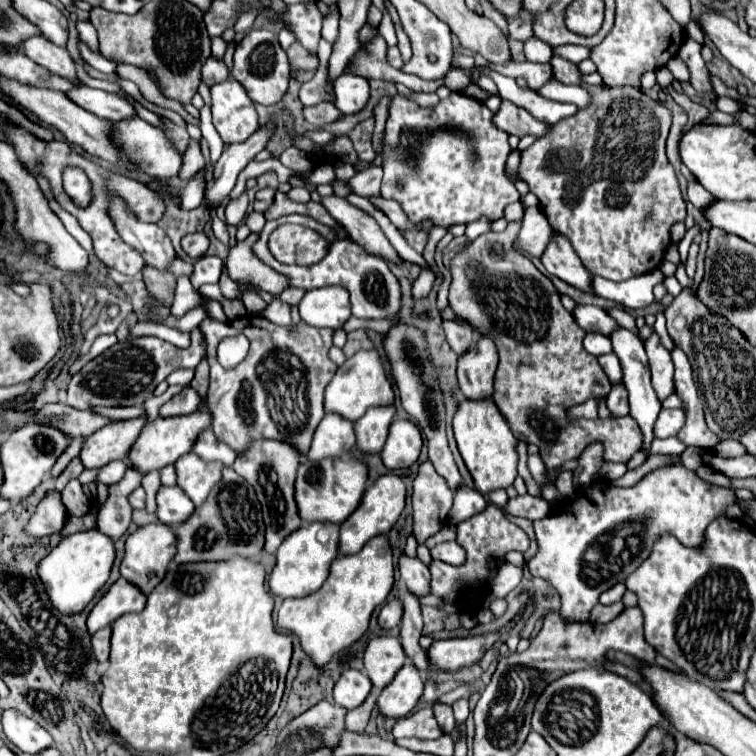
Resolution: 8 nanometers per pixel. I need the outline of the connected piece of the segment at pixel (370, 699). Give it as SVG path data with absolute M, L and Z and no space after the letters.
M373 690L361 706L353 708L351 712L347 712L345 726L351 728L353 734L363 734L363 732L365 732L365 726L367 726L369 714L371 714L371 710L375 708L375 700L377 700L377 690Z

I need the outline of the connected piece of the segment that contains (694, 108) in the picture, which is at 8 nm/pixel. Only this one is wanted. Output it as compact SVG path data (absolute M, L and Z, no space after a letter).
M669 86L666 89L668 95L673 96L675 98L675 102L677 104L681 104L685 110L687 110L687 114L689 114L689 122L687 122L687 126L683 128L683 132L685 130L689 130L693 124L697 124L697 122L703 122L703 120L707 120L709 118L709 108L705 108L703 104L697 104L697 102L693 102L693 100L689 100L685 94L677 94L675 90L673 90L672 86Z

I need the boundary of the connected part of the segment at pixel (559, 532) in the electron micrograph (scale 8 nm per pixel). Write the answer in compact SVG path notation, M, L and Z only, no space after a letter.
M683 464L657 468L629 488L597 478L589 486L579 486L575 498L559 504L547 518L533 522L539 550L527 568L561 594L559 612L567 622L585 622L599 594L625 582L663 534L677 536L685 546L699 546L705 526L725 516L731 504L735 504L733 490L701 480Z

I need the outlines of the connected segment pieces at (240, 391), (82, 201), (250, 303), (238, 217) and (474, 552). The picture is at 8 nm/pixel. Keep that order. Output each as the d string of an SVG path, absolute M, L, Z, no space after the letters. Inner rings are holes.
M205 318L201 330L207 338L207 356L211 366L209 392L205 404L213 414L215 436L229 444L237 454L243 454L253 440L279 440L289 442L301 456L307 456L313 432L323 412L323 390L333 378L337 366L329 360L327 352L333 346L331 328L315 328L299 322L297 330L289 326L277 326L267 318L235 318L231 322L215 322ZM227 334L245 334L251 342L247 358L235 370L223 370L217 364L217 346ZM291 352L301 358L301 372L297 368L281 366L281 354Z
M79 168L65 170L65 192L73 198L77 206L87 206L91 202L91 184Z
M245 290L245 294L243 294L243 304L245 304L245 308L251 310L251 312L259 312L259 310L263 310L263 308L267 306L265 300L263 300L255 290Z
M244 191L239 198L230 200L225 209L226 223L232 226L238 226L241 224L245 217L249 203L250 201L247 191Z
M487 504L487 508L481 514L475 514L473 518L467 518L457 524L457 540L467 552L467 560L461 566L449 566L441 560L431 560L431 594L445 598L449 594L455 594L463 598L465 612L473 612L481 606L483 588L493 582L497 576L499 566L505 562L505 554L511 550L525 552L529 548L529 536L513 522L507 520L503 510L499 510L493 504Z

